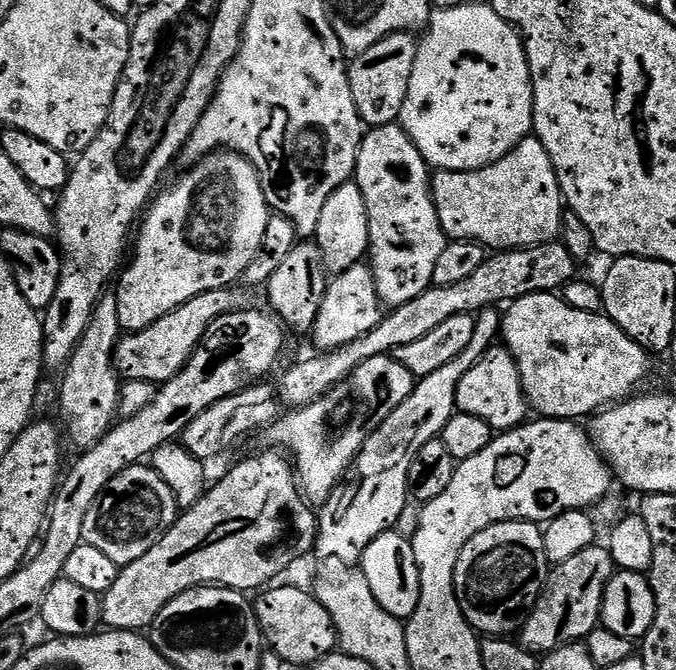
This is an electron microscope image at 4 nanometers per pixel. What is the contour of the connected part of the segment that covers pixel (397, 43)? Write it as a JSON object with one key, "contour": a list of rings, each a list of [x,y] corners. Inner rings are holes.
{"contour":[[[395,32],[370,46],[361,56],[348,65],[350,94],[354,94],[354,106],[368,128],[395,124],[406,102],[406,90],[410,90],[410,74],[414,74],[414,58],[418,58],[420,45],[410,32]]]}

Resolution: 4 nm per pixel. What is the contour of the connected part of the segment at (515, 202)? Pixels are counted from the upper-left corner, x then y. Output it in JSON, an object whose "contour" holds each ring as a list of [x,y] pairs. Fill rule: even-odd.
{"contour":[[[529,134],[517,148],[510,150],[498,162],[477,172],[437,171],[430,180],[432,201],[440,219],[440,229],[452,240],[475,240],[488,250],[511,250],[532,248],[535,244],[550,244],[559,241],[564,226],[566,205],[556,177],[556,167],[546,154],[546,146],[534,134]]]}

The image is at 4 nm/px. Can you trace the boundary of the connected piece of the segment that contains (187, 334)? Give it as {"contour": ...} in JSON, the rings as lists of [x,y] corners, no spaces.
{"contour":[[[235,287],[219,288],[204,292],[201,296],[190,298],[182,306],[175,308],[170,314],[158,318],[150,326],[131,334],[121,335],[116,343],[116,371],[125,381],[141,380],[153,386],[165,384],[184,369],[186,362],[200,345],[200,339],[206,334],[210,322],[217,320],[222,314],[235,312],[245,307],[246,301]]]}

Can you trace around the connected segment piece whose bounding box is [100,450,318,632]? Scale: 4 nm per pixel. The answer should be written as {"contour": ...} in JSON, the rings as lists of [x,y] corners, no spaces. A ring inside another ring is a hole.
{"contour":[[[268,451],[272,452],[260,452],[234,465],[213,488],[211,485],[205,491],[197,504],[177,515],[172,527],[142,554],[142,558],[121,567],[118,578],[114,578],[114,586],[102,594],[100,618],[105,629],[117,632],[151,629],[166,605],[191,588],[219,586],[245,594],[255,593],[271,585],[275,581],[272,579],[282,575],[299,556],[315,549],[318,516],[298,483],[293,461],[283,451]]]}

